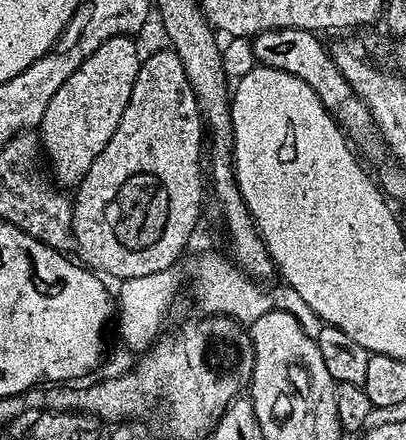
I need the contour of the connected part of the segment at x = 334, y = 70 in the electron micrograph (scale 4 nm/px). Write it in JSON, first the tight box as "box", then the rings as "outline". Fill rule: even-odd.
{"box":[253,29,375,141],"outline":[[[270,29],[253,37],[254,56],[259,65],[272,70],[284,70],[284,74],[292,74],[292,78],[300,78],[308,86],[312,86],[320,102],[328,109],[339,128],[351,141],[366,140],[375,135],[374,116],[368,106],[352,90],[352,86],[344,78],[336,66],[333,55],[325,48],[313,31],[308,29]]]}

